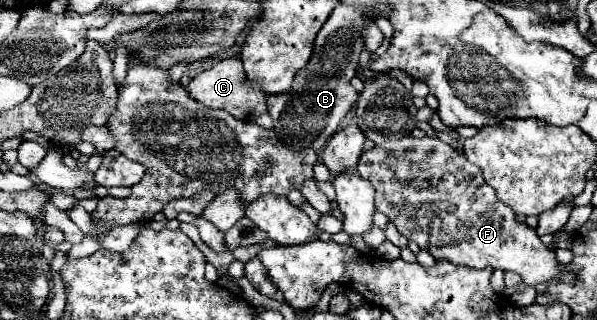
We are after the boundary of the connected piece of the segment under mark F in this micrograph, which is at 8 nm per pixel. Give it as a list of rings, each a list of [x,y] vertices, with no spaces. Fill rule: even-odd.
[[[404,136],[400,140],[384,140],[378,146],[372,146],[362,152],[358,160],[358,174],[368,180],[376,190],[376,210],[388,216],[388,220],[406,236],[414,240],[422,250],[430,252],[436,260],[448,260],[452,264],[462,264],[470,268],[498,268],[512,270],[522,276],[524,284],[536,286],[538,282],[564,280],[574,282],[570,272],[562,272],[560,264],[552,250],[548,250],[542,240],[536,236],[534,228],[528,228],[526,222],[518,220],[510,206],[496,198],[494,188],[482,182],[482,172],[474,164],[466,164],[466,156],[458,148],[430,136],[414,138]]]

